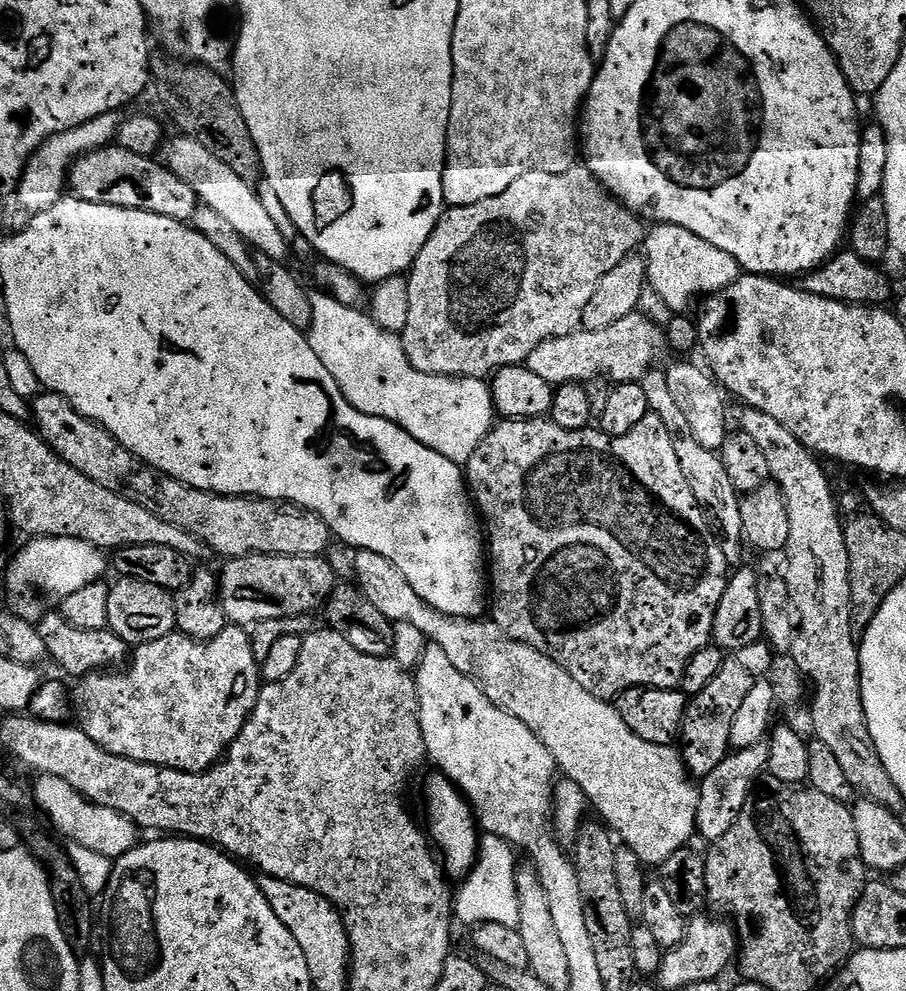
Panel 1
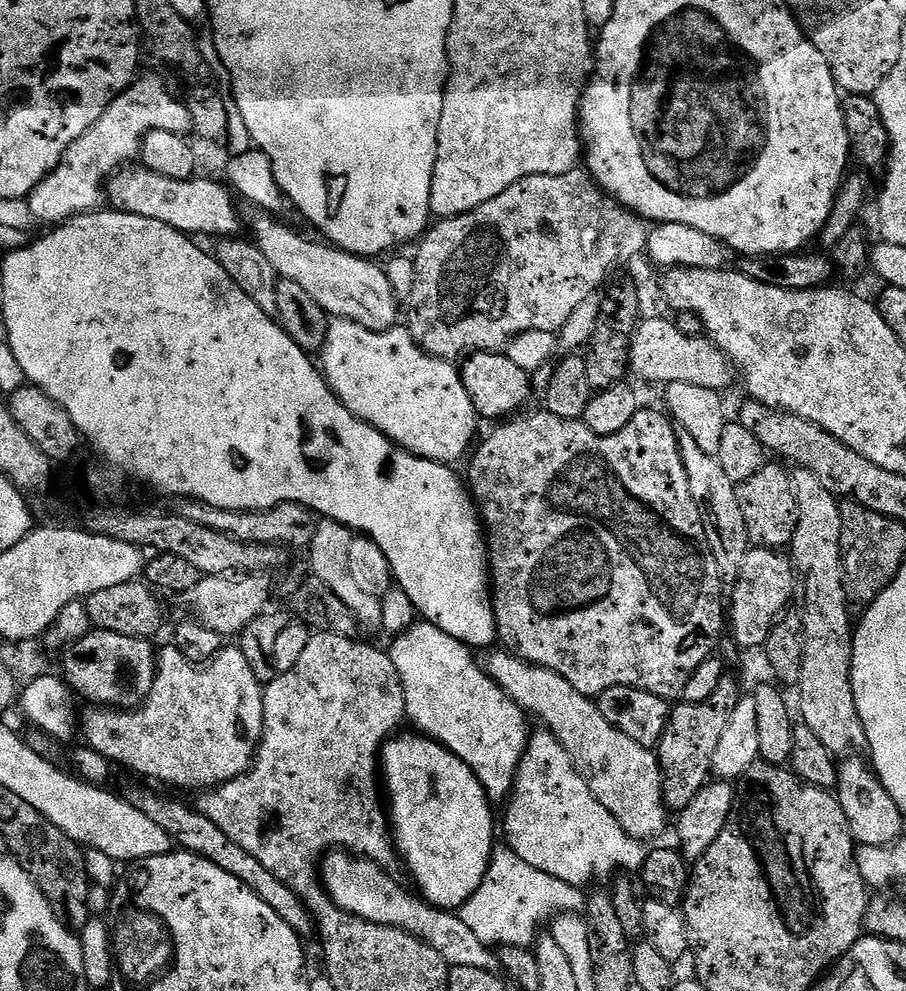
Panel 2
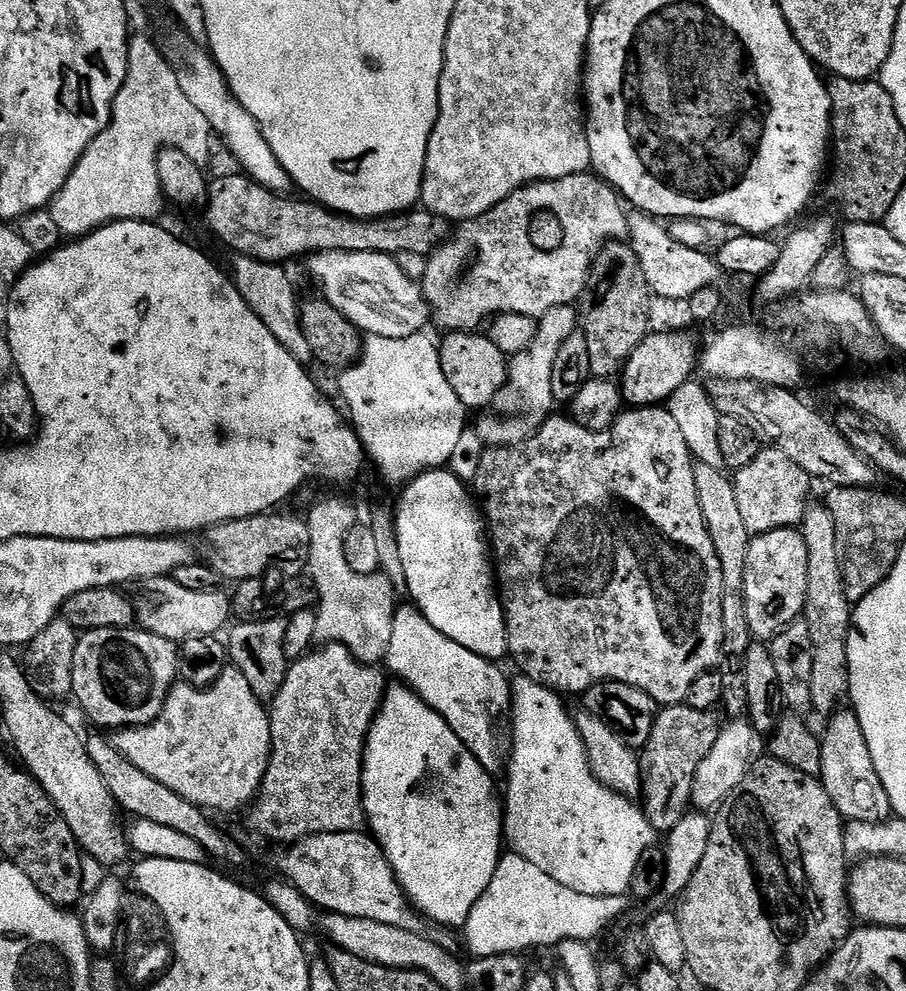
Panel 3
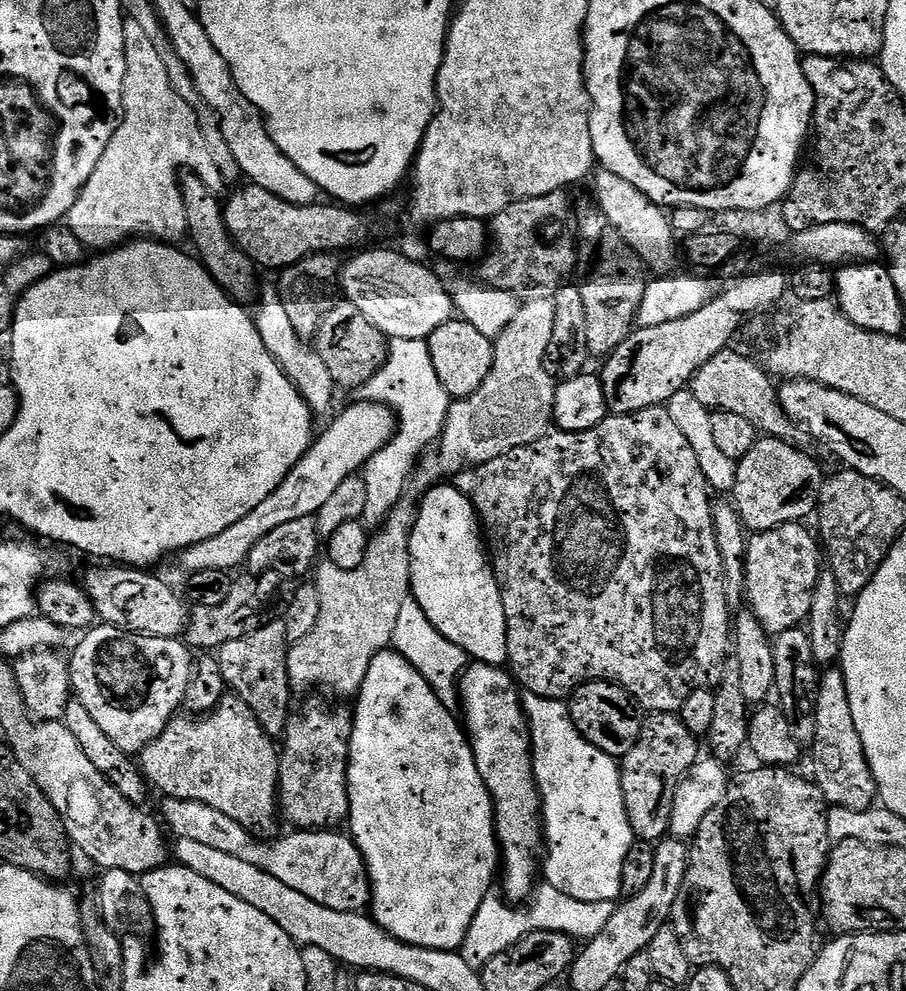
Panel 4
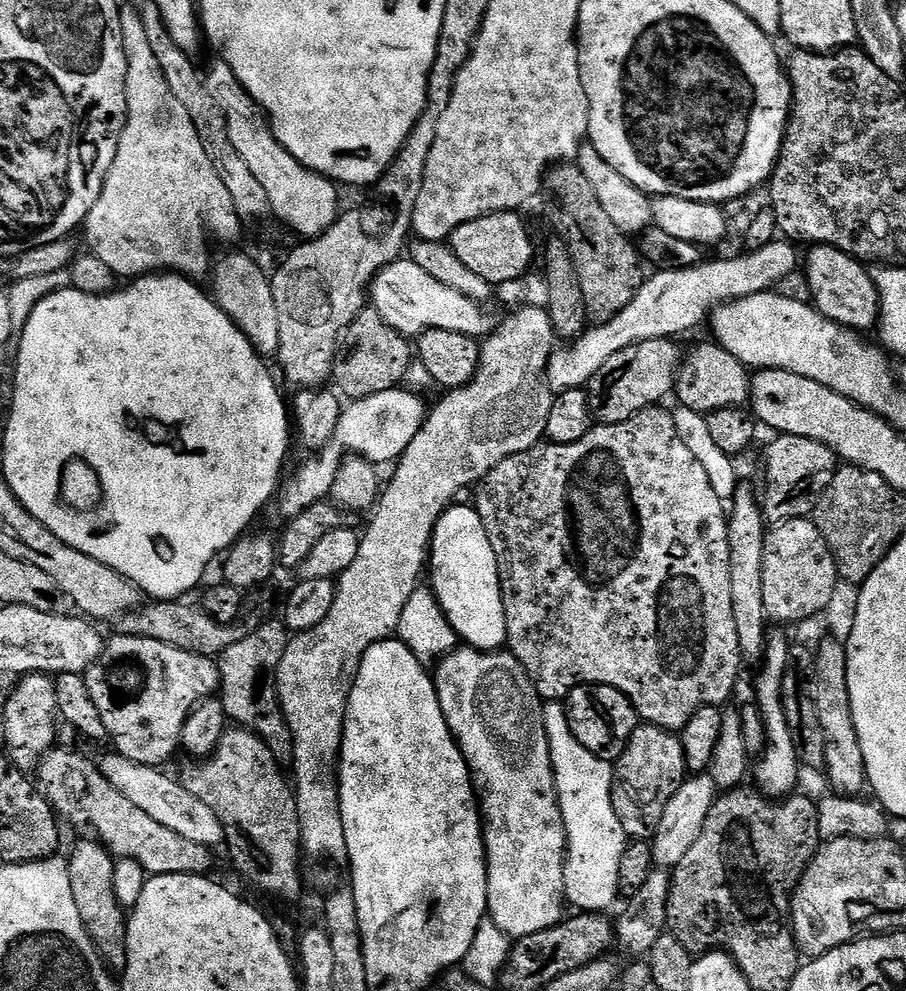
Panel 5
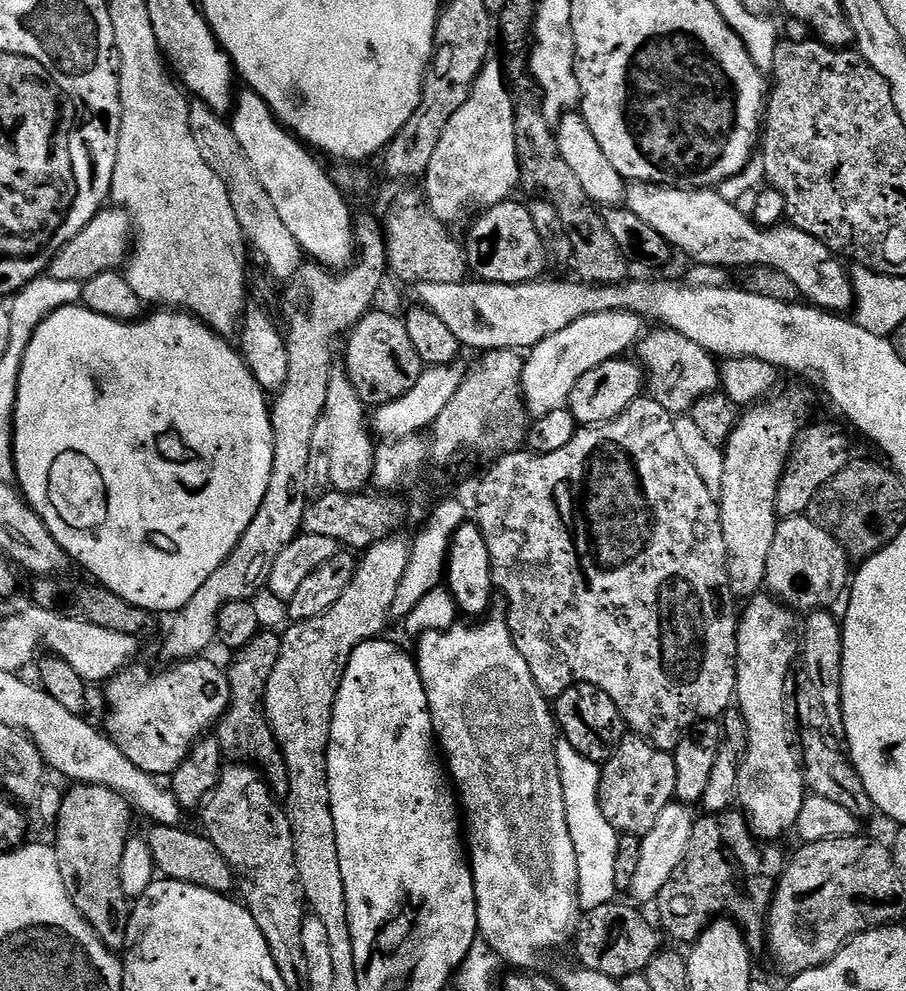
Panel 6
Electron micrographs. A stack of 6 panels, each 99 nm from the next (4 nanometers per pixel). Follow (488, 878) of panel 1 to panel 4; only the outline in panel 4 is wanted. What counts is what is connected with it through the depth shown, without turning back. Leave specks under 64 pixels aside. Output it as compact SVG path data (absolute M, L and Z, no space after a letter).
M547 882L535 889L527 906L520 906L515 912L513 905L503 895L489 894L482 898L482 906L478 906L478 914L474 914L474 922L470 922L470 930L466 930L466 938L458 949L466 963L474 969L482 969L494 954L502 954L502 950L510 950L514 942L526 938L526 934L535 932L557 932L566 934L577 942L591 942L606 927L614 915L617 901L610 902L578 902L578 898L570 898L570 894L562 894L562 890L554 890Z

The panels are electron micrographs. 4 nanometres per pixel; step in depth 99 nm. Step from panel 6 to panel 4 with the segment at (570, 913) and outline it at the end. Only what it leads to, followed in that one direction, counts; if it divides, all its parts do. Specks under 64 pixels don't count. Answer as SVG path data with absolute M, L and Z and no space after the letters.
M479 662L469 663L458 687L462 708L464 704L462 720L474 750L474 762L478 762L478 774L482 774L486 790L490 790L496 811L496 839L502 857L502 880L504 876L502 892L509 901L524 902L533 895L538 884L544 834L540 788L536 785L532 765L532 736L528 733L528 716L524 713L522 692L511 671Z

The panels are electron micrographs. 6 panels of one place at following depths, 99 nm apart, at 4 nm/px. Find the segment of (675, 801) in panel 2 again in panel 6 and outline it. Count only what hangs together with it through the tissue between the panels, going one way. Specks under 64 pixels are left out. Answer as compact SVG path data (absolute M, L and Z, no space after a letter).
M625 735L616 753L604 763L600 770L602 814L606 814L606 822L610 822L610 826L614 826L617 833L643 838L647 832L654 830L654 822L658 822L658 814L662 814L662 810L666 810L666 806L676 800L677 782L678 770L674 766L672 753L658 750L650 741L638 735Z

